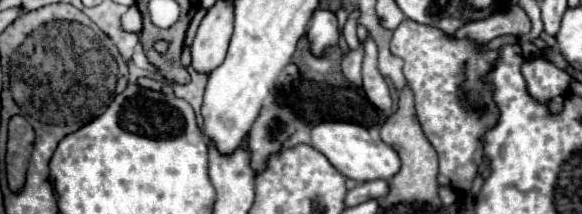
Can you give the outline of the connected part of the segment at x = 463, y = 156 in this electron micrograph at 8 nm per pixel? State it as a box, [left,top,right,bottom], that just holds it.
[390,20,498,192]

